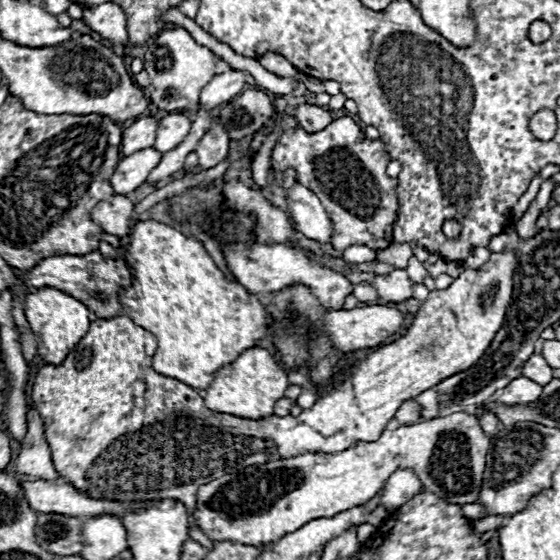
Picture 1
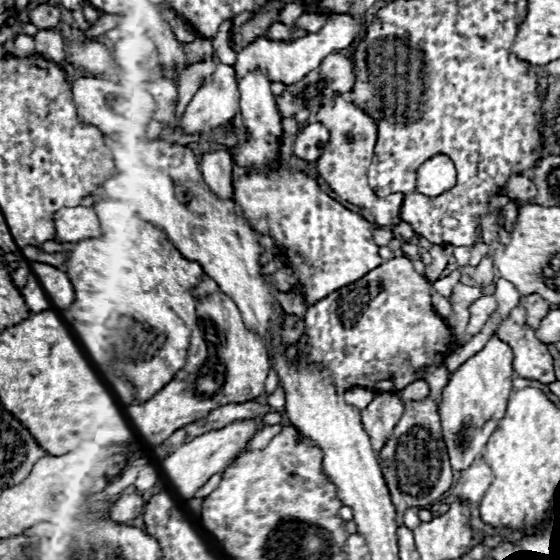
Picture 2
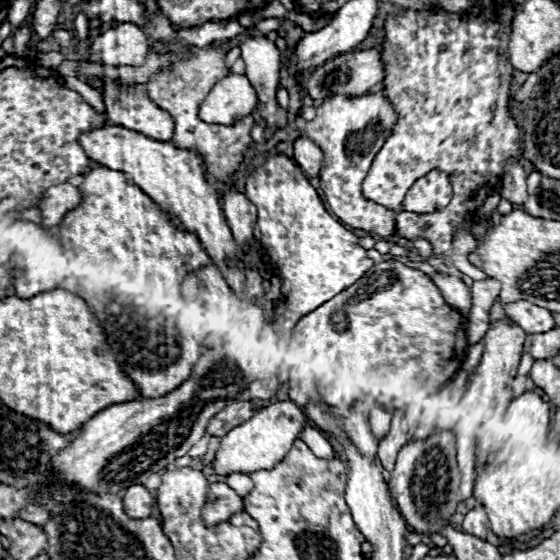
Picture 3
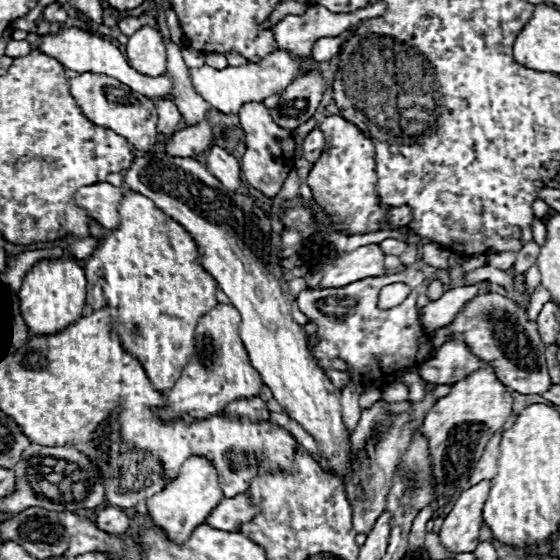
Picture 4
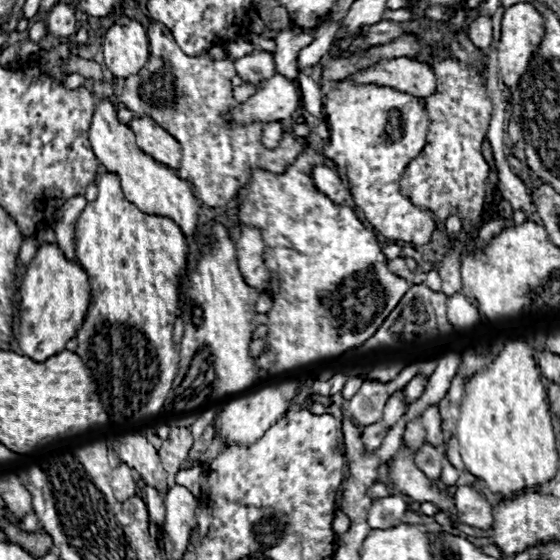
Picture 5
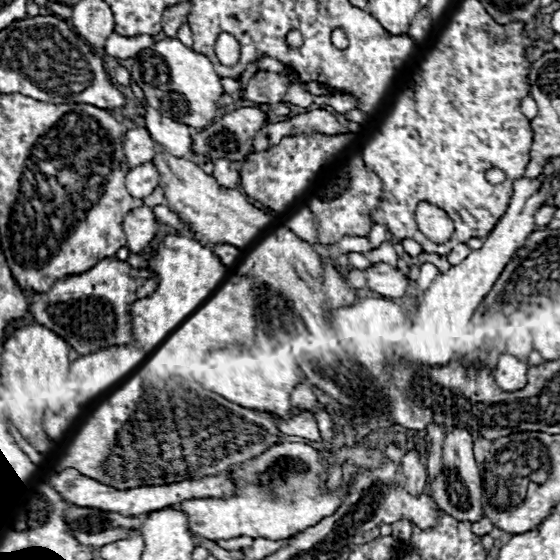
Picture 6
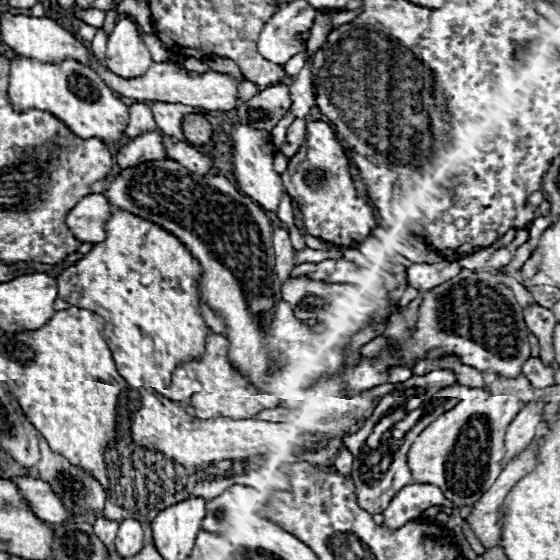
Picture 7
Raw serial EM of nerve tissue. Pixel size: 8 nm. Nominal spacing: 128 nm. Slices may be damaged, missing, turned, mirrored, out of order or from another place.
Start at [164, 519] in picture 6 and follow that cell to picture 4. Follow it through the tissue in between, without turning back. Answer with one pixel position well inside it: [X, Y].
[177, 510]

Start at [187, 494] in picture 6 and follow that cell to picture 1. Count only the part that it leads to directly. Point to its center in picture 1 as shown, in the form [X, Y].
[55, 498]

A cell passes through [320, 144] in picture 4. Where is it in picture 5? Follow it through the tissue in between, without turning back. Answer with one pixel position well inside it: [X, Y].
[328, 180]

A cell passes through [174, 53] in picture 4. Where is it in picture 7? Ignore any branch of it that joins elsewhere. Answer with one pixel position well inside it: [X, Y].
[169, 117]

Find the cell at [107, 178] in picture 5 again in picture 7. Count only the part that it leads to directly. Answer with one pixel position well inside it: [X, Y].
[141, 284]

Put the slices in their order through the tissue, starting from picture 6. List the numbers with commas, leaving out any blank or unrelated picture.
6, 1, 7, 4, 2, 3, 5

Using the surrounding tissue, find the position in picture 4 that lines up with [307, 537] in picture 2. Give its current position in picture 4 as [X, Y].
[319, 557]

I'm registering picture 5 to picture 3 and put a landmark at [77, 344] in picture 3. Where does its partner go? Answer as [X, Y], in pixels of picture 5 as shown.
[81, 397]

